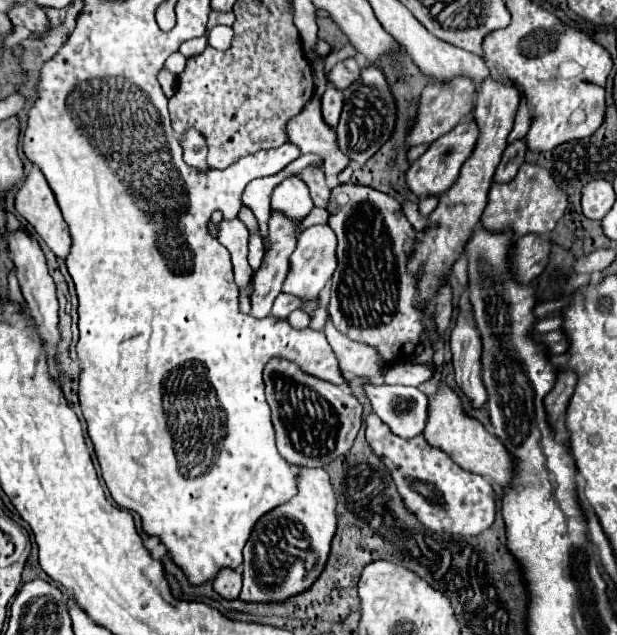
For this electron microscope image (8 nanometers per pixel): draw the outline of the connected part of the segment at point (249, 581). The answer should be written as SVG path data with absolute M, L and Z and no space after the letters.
M299 468L297 494L261 516L243 550L241 600L285 600L307 590L321 574L335 534L335 494L325 468Z

